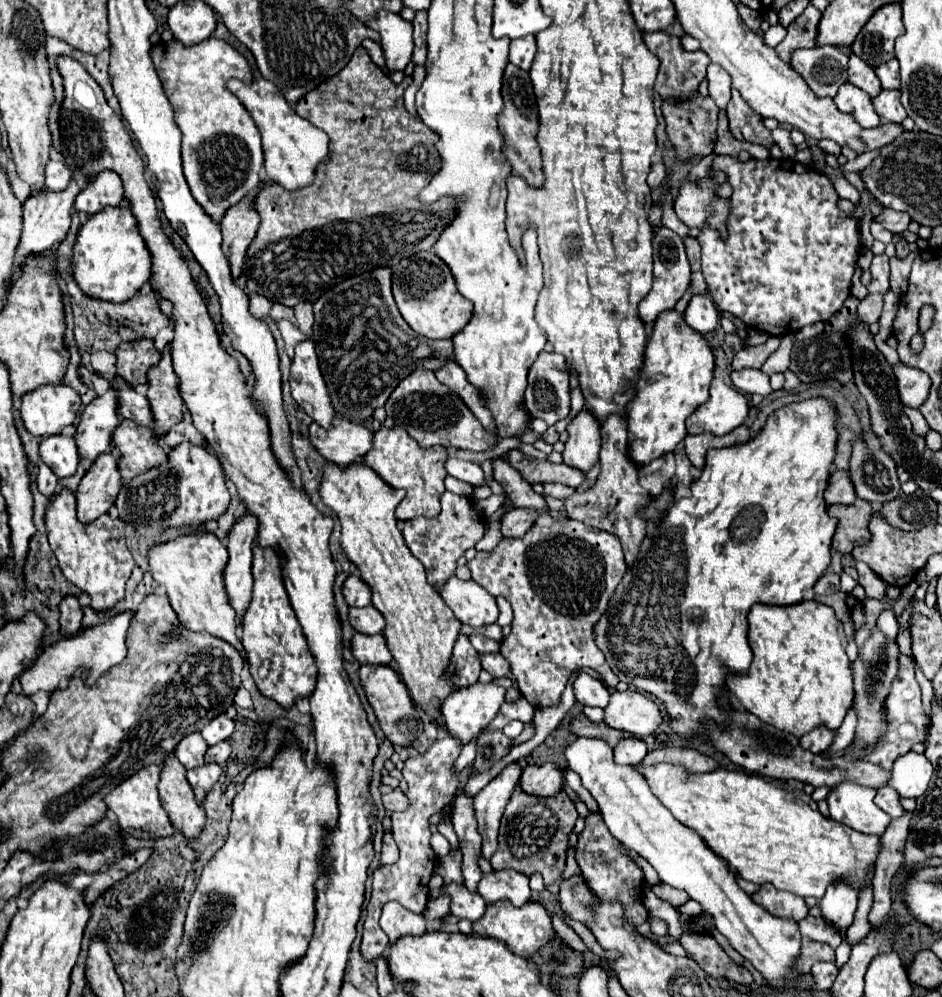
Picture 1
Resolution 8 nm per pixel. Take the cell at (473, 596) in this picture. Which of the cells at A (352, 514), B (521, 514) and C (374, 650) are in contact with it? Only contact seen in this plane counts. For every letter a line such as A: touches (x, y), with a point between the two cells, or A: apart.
A: touches (449, 608)
B: apart
C: apart

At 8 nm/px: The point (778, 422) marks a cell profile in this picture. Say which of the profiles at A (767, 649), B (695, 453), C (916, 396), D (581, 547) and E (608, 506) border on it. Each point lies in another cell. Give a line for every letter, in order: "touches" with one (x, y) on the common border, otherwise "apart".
A: touches (747, 632)
B: touches (710, 449)
C: apart
D: touches (599, 620)
E: touches (639, 551)

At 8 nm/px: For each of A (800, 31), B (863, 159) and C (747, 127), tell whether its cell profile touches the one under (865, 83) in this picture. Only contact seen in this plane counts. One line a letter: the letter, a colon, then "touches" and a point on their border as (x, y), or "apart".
A: apart
B: apart
C: apart

